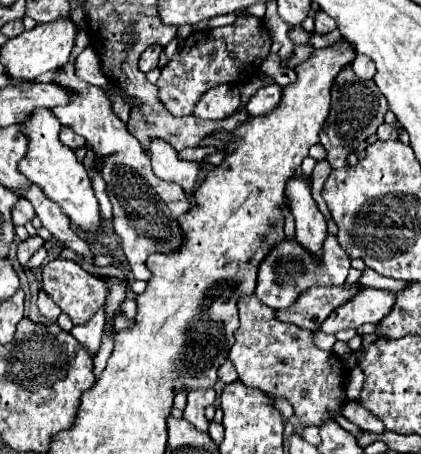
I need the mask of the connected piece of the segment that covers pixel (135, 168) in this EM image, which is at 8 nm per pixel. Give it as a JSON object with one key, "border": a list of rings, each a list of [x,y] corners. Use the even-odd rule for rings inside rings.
{"border":[[[80,28],[80,36],[76,40],[76,52],[72,54],[72,64],[64,66],[64,74],[58,74],[54,82],[68,84],[68,88],[76,88],[80,96],[72,100],[72,104],[52,108],[52,114],[60,120],[62,126],[72,128],[76,134],[84,136],[96,158],[100,160],[100,174],[106,180],[106,192],[112,202],[112,222],[114,232],[122,238],[122,250],[128,258],[130,272],[134,280],[150,280],[152,272],[146,266],[146,260],[150,254],[172,254],[176,252],[184,242],[184,232],[178,224],[180,214],[188,212],[192,208],[188,196],[184,190],[174,182],[164,182],[158,176],[154,176],[150,168],[148,154],[144,154],[142,144],[128,132],[126,124],[112,112],[112,104],[106,96],[106,92],[98,86],[86,84],[76,78],[74,74],[74,60],[76,56],[88,46],[88,32]],[[92,132],[98,134],[98,140],[92,140]]]}

